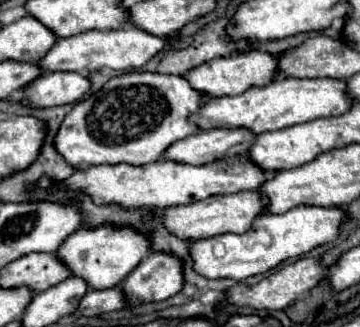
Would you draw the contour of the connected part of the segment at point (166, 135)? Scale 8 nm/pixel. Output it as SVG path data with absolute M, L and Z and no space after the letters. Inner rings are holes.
M127 73L113 77L103 89L79 101L73 111L65 115L55 133L53 147L75 169L103 163L153 163L171 143L199 131L187 117L195 113L203 101L209 101L209 97L191 89L182 76Z

